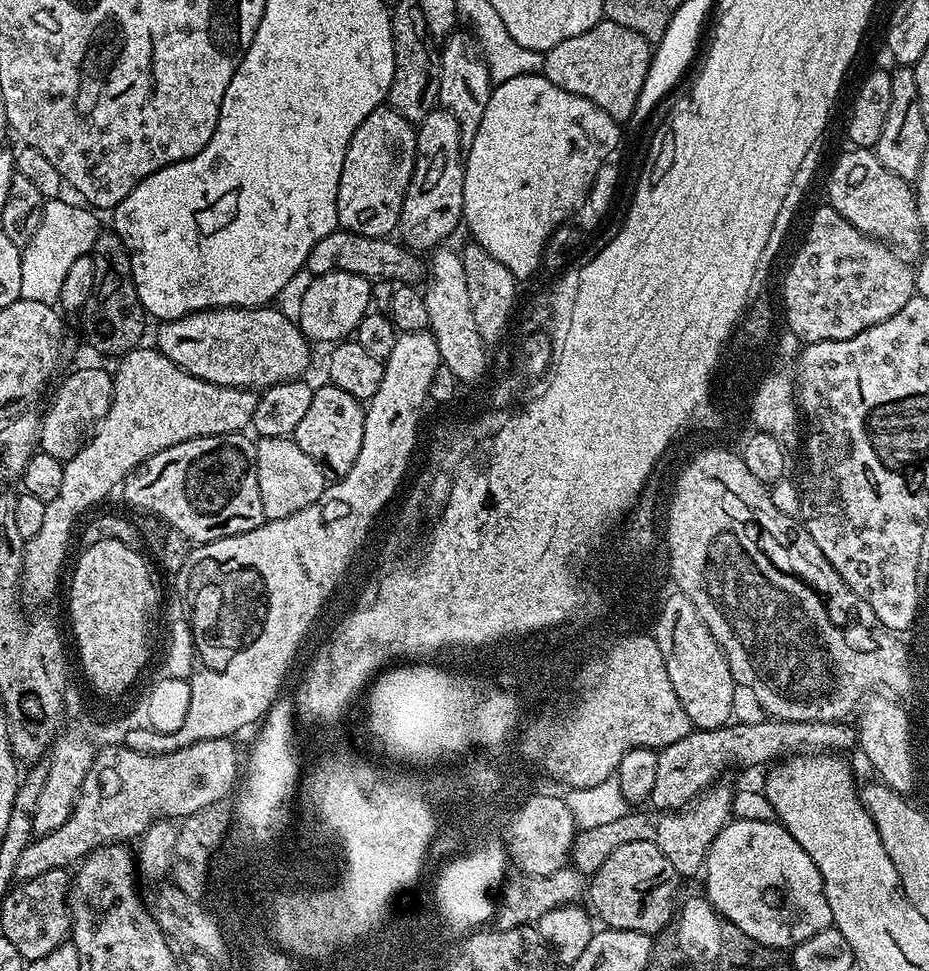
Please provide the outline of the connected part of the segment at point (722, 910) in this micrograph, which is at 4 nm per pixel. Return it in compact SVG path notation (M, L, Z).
M729 820L714 838L702 872L705 877L708 875L706 899L716 911L734 922L742 934L767 948L791 950L806 942L806 938L833 927L818 866L776 820Z

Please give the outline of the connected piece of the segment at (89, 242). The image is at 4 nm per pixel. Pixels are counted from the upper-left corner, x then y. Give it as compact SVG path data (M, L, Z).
M45 199L38 230L34 238L30 238L28 245L21 251L22 290L20 295L25 300L55 305L60 299L62 284L66 279L66 273L70 271L70 266L74 266L78 258L89 255L95 244L98 233L97 213L79 203L71 204L64 199Z

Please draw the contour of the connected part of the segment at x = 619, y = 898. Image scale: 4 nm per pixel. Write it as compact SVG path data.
M626 842L626 846L618 846L618 850L614 850L606 862L602 862L602 866L598 866L598 870L592 873L586 896L592 899L591 911L603 927L655 934L662 931L674 915L674 905L677 903L676 880L678 874L674 866L670 866L666 854L662 854L658 846L653 846L651 842Z

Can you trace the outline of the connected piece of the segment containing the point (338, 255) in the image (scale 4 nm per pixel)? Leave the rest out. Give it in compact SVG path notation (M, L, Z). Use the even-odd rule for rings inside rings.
M337 230L326 234L326 238L322 238L322 242L318 242L318 246L314 246L310 250L306 268L307 271L312 271L313 277L331 272L353 272L359 276L366 276L373 282L388 280L400 286L416 286L426 276L425 261L419 260L416 256L419 255L415 251L401 246L392 238L363 236L362 234Z

